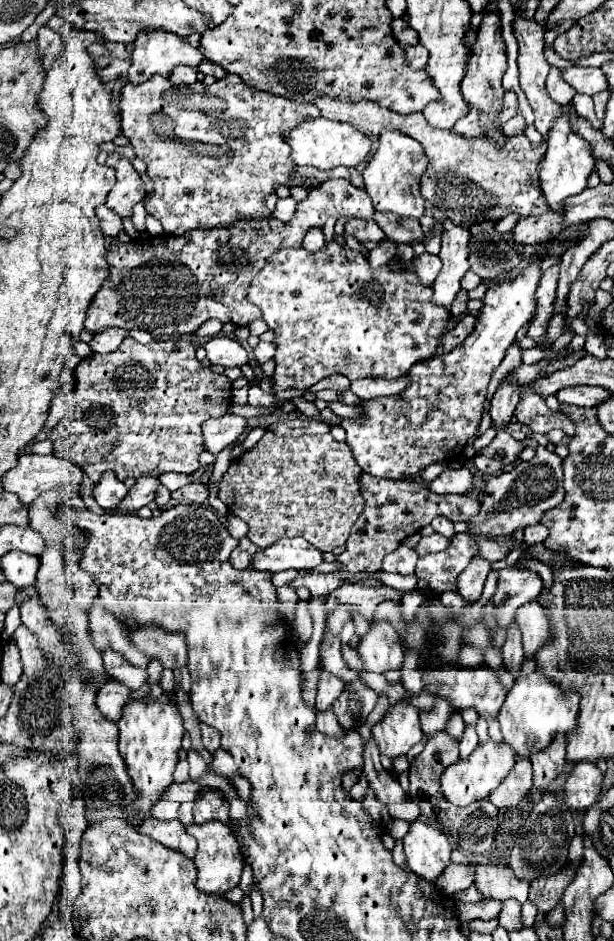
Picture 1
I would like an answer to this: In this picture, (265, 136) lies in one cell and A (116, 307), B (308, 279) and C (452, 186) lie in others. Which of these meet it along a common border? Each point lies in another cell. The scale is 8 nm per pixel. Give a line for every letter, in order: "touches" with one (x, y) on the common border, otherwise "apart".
A: touches (217, 227)
B: apart
C: touches (316, 107)

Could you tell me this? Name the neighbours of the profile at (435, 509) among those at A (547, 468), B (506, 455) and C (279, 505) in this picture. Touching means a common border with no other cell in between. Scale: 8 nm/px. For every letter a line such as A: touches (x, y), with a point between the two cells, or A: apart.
A: touches (477, 513)
B: apart
C: touches (362, 508)

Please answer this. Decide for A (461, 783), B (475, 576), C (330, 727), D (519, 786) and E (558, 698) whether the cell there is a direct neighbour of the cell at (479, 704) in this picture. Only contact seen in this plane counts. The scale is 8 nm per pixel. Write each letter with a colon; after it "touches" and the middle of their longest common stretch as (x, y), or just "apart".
A: touches (496, 741)
B: apart
C: apart
D: apart
E: touches (497, 717)

